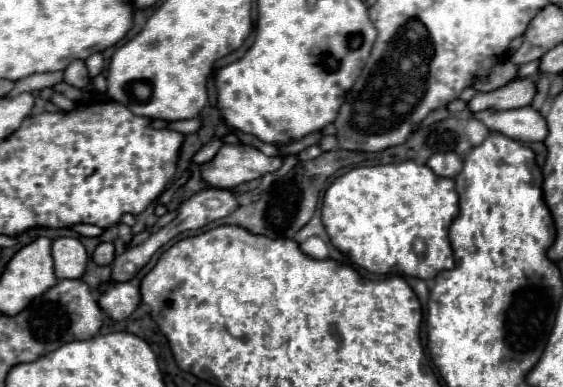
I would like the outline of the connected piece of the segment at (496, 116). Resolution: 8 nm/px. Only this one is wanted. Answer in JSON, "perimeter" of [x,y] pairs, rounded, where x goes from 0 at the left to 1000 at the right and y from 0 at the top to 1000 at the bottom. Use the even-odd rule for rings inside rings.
{"perimeter":[[[924,276],[906,287],[867,282],[867,287],[842,292],[838,302],[856,313],[867,333],[920,364],[941,370],[941,364],[966,364],[970,354],[970,313],[945,276]]]}

